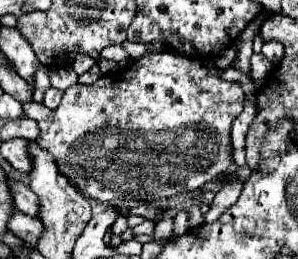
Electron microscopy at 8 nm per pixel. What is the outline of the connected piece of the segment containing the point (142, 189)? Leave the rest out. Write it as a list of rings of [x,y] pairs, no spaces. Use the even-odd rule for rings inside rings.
[[[150,53],[150,55],[144,55],[142,59],[134,61],[134,63],[128,68],[114,73],[114,75],[102,75],[96,83],[92,85],[72,85],[64,91],[64,97],[62,97],[62,103],[58,109],[48,109],[40,103],[24,103],[22,109],[24,109],[24,115],[34,119],[40,127],[40,137],[36,139],[36,143],[50,151],[54,157],[56,157],[56,163],[58,163],[58,169],[64,177],[68,177],[68,181],[72,183],[74,189],[82,191],[84,195],[88,197],[94,197],[94,199],[102,199],[110,205],[116,205],[116,207],[124,207],[124,209],[132,209],[132,207],[138,207],[138,205],[158,205],[162,199],[170,199],[178,193],[190,193],[190,191],[196,191],[198,187],[202,187],[204,183],[212,181],[214,177],[218,177],[220,173],[228,171],[232,167],[232,141],[230,141],[230,131],[232,131],[232,121],[240,115],[242,111],[242,103],[244,103],[244,91],[242,91],[242,85],[240,83],[234,83],[234,81],[224,81],[222,77],[222,69],[218,67],[206,67],[202,65],[198,59],[190,59],[186,55],[176,55],[176,53]],[[146,163],[152,163],[160,169],[160,173],[144,183],[144,165]]]

